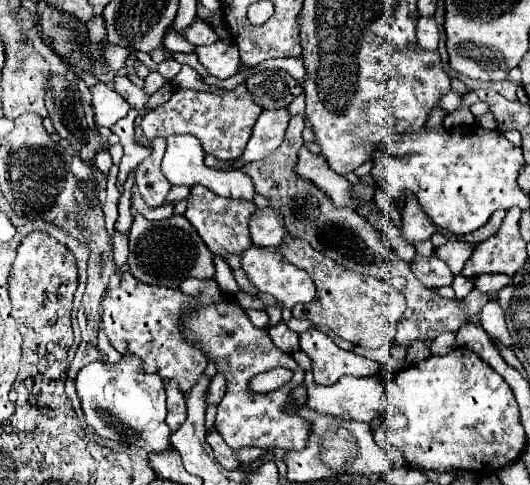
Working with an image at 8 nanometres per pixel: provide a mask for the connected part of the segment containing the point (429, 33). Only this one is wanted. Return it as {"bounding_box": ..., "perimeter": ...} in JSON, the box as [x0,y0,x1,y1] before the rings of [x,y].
{"bounding_box":[418,16,440,50],"perimeter":[[[422,16],[418,18],[418,44],[424,50],[436,50],[438,48],[438,38],[440,30],[436,26],[434,16]]]}

